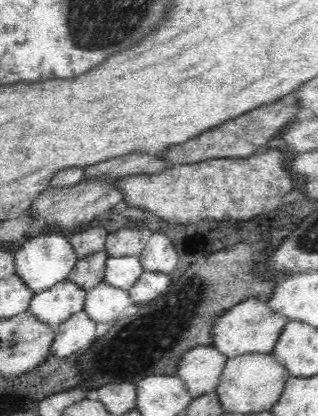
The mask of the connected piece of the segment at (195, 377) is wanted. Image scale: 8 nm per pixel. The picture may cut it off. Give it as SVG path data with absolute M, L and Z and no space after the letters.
M213 345L194 348L194 352L186 352L186 356L183 356L176 374L185 381L190 396L196 398L217 389L228 359Z

